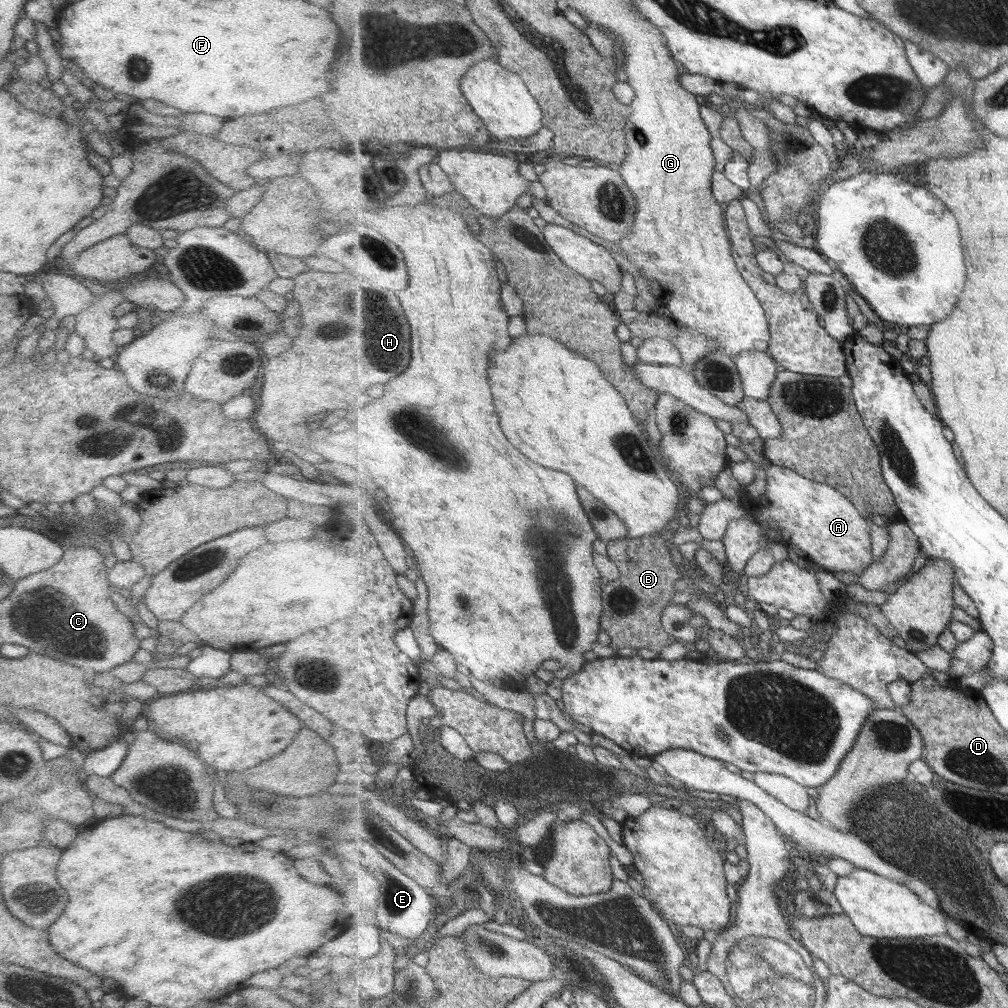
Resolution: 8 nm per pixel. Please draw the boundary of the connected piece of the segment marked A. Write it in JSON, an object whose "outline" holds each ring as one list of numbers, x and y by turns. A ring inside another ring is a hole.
{"outline":[[770,464,766,473,767,493,761,498,747,496,747,500,742,500,747,514,739,520,732,520,721,540,725,548,726,566,739,580,746,579,744,571,749,560,761,549,769,549,769,541,797,547,811,562,827,571,861,576,874,564,871,524,844,493,781,466],[772,521,778,524,776,529,770,527]]}

